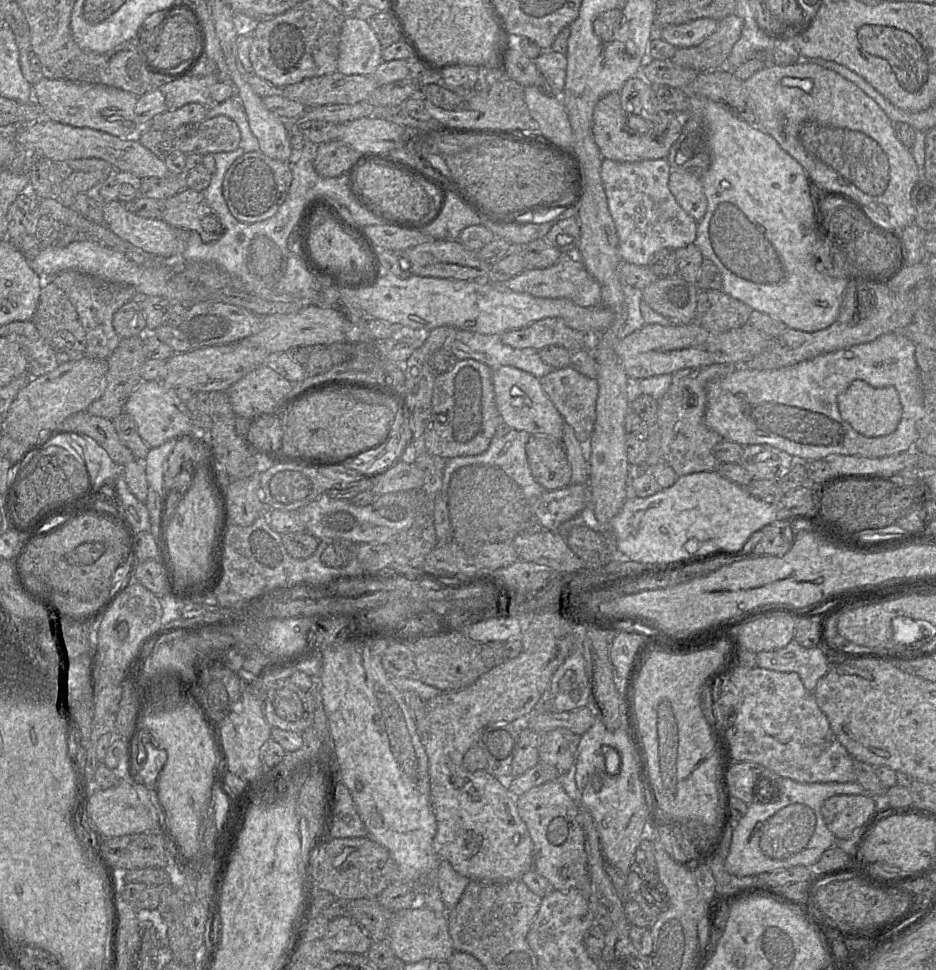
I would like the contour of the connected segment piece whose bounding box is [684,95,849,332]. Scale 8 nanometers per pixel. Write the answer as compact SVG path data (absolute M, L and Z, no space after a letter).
M691 95L691 109L685 116L699 117L707 127L710 142L711 164L709 170L700 178L708 206L702 220L698 223L695 245L705 259L711 260L720 270L723 278L722 291L731 297L742 301L753 310L764 312L781 322L788 328L805 332L815 332L825 329L834 323L839 315L842 295L849 284L843 278L835 278L817 269L813 262L813 249L818 239L818 231L813 224L813 202L810 191L810 179L803 167L778 142L758 126L735 117L718 103L707 98Z

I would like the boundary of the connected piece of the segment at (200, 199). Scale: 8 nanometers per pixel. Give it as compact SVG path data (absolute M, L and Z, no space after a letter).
M184 188L172 197L164 200L164 211L161 219L171 227L186 228L199 235L206 231L201 224L202 218L213 214L202 192Z

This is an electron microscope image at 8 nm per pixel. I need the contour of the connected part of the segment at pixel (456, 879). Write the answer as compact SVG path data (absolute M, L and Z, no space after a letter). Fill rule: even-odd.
M440 859L437 883L447 911L455 908L470 881L467 877L457 873L447 860Z

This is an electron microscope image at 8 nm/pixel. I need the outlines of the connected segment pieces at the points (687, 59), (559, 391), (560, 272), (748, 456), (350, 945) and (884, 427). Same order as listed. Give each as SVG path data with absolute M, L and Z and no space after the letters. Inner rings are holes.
M733 13L718 21L715 32L701 44L678 48L671 60L697 72L723 68L733 46L741 37L742 29L743 19Z
M568 366L557 368L539 380L543 391L559 411L564 422L573 428L577 440L580 443L589 440L596 421L597 379L588 378Z
M562 253L557 262L544 269L526 269L520 274L504 281L492 283L496 287L505 287L512 292L526 293L542 298L567 298L581 307L593 307L601 304L601 286L589 274L579 257Z
M755 444L744 446L743 454L738 463L749 472L752 480L776 481L787 474L796 461L795 458L785 451L767 444Z
M349 916L330 920L322 940L332 951L356 954L366 954L373 943L362 927Z
M854 380L837 397L841 417L854 430L866 437L886 436L895 431L902 417L902 405L897 390L893 386L874 388L863 380Z

